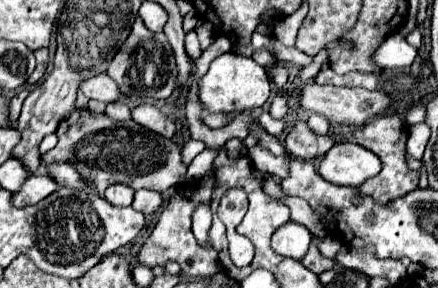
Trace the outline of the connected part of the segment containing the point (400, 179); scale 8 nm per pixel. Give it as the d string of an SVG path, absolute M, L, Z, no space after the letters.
M384 115L380 119L374 119L374 121L366 123L366 125L362 125L360 129L356 129L354 139L356 139L358 145L362 145L362 147L370 149L372 153L376 153L380 157L380 161L382 161L382 171L376 177L368 179L366 185L362 183L358 187L358 191L362 195L368 193L378 203L388 203L390 199L402 197L408 191L414 191L418 187L418 175L416 175L416 171L408 169L408 163L406 163L406 149L404 149L404 145L406 145L406 129L402 127L402 121L398 119L398 115Z

